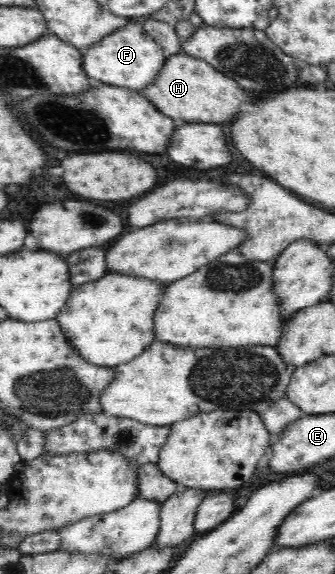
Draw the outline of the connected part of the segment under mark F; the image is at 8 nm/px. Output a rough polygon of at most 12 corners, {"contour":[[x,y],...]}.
{"contour":[[140,20],[83,53],[95,82],[153,86],[171,58]]}

